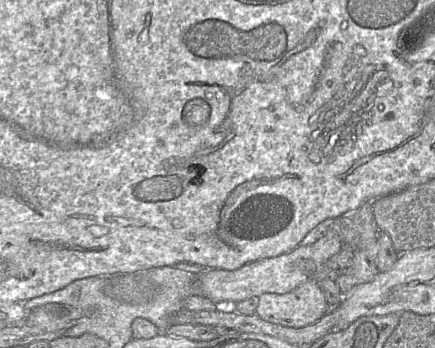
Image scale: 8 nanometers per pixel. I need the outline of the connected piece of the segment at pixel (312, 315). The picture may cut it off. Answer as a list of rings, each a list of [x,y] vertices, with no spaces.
[[[307,281],[284,294],[262,294],[255,314],[273,324],[303,328],[320,320],[329,310],[318,282]]]

